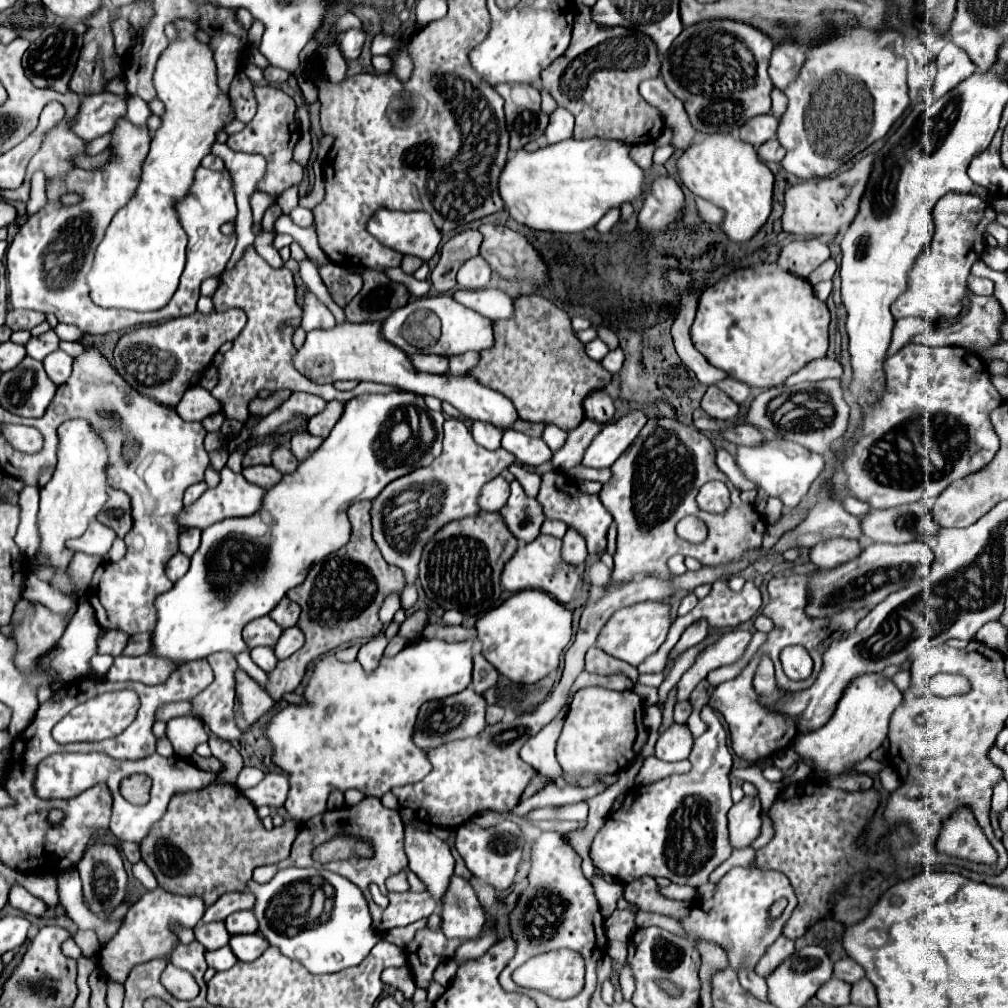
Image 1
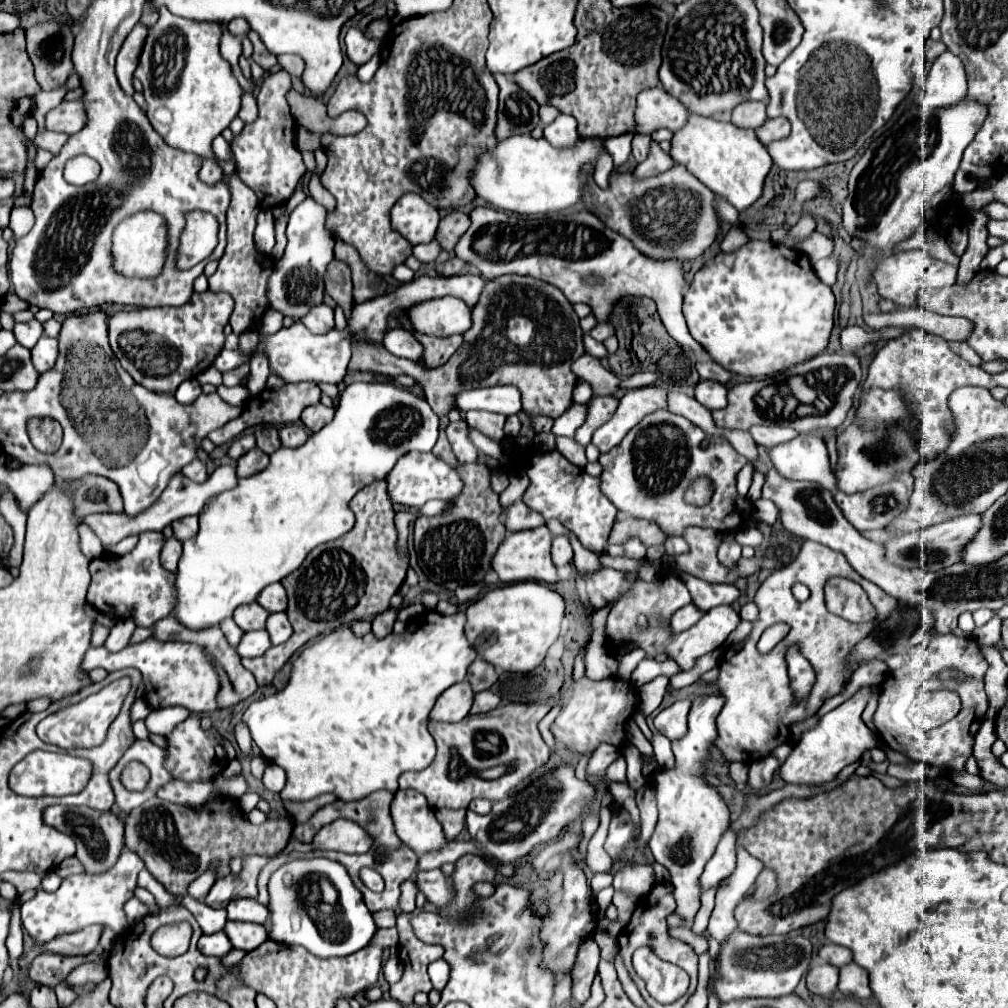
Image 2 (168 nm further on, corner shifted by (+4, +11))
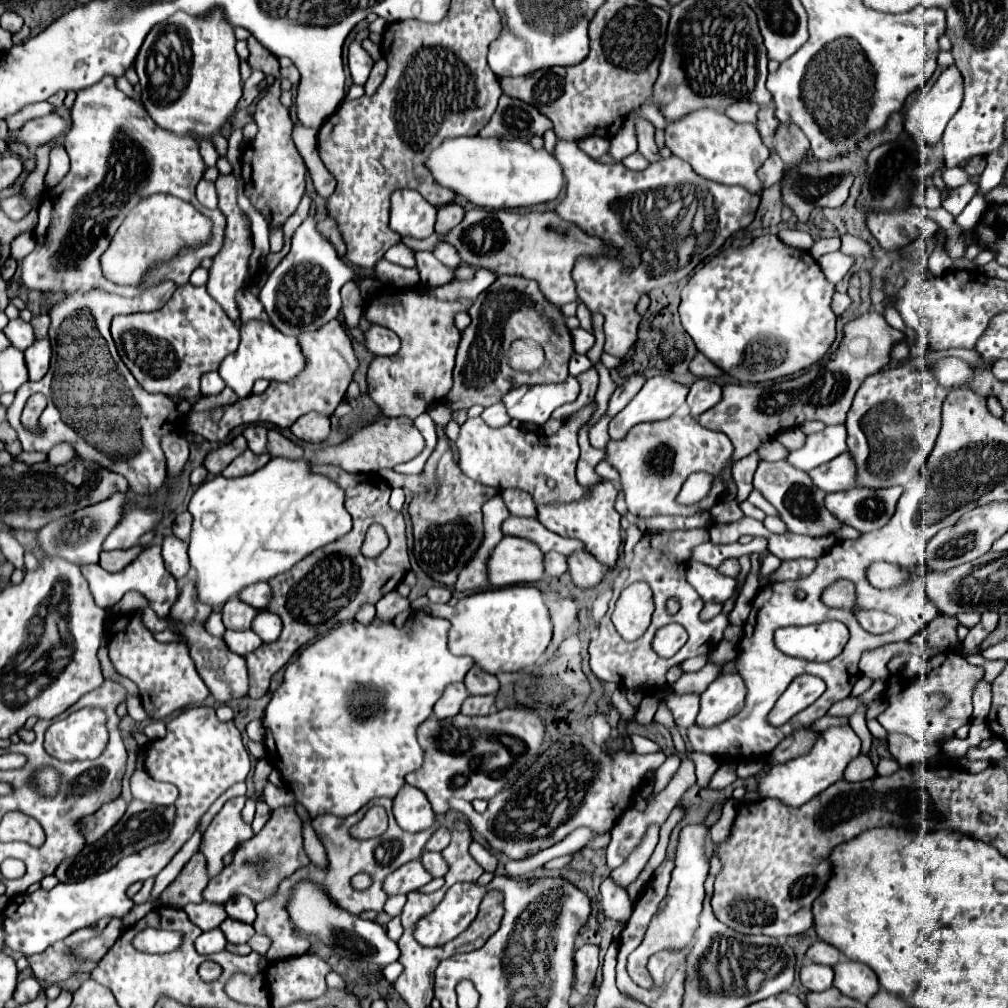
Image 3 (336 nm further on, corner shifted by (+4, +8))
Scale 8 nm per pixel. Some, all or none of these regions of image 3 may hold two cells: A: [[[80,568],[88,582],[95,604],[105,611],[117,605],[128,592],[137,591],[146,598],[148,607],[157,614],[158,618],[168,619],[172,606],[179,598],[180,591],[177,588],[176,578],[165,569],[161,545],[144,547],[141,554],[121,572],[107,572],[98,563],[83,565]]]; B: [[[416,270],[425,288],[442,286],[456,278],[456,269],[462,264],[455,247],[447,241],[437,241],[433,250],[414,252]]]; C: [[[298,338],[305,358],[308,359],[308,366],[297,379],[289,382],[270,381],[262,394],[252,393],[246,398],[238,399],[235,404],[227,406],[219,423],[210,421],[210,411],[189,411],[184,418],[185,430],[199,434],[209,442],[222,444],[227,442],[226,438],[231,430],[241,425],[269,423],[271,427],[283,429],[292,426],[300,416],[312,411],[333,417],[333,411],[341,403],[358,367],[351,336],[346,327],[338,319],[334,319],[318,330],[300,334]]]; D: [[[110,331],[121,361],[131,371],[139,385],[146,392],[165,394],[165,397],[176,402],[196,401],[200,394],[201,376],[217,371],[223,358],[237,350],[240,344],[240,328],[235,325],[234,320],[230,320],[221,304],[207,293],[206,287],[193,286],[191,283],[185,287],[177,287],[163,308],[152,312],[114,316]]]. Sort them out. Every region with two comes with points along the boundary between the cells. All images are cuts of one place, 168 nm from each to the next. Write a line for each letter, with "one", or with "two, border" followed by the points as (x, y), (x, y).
A: one
B: two, border (430, 251), (439, 261), (456, 268)
C: one
D: one

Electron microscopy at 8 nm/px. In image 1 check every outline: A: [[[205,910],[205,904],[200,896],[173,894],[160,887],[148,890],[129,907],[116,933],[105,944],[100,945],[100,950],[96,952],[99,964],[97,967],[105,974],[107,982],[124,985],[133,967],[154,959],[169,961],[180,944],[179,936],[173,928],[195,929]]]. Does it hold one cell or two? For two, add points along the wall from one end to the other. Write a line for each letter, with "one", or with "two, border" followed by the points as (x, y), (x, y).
A: one

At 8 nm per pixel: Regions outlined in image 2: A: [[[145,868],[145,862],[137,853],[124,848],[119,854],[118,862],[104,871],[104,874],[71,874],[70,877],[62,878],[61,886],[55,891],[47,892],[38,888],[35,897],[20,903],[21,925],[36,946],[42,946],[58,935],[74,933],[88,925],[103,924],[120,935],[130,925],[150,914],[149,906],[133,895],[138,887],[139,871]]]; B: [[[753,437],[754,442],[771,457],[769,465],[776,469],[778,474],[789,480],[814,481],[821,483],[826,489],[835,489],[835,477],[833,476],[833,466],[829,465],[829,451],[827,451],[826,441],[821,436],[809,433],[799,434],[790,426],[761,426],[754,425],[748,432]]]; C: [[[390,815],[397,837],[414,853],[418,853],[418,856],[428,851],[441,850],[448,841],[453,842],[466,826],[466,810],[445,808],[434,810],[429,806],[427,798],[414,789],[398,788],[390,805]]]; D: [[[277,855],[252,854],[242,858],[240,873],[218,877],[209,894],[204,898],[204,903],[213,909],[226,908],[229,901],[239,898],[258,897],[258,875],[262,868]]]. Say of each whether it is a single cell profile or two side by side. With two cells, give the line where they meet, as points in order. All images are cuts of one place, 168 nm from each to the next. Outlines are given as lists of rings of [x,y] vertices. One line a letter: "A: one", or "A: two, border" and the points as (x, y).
A: two, border (133, 895), (123, 905), (126, 919), (130, 924)
B: two, border (800, 434), (783, 442), (767, 450)
C: two, border (435, 810), (436, 819), (442, 827), (442, 833), (447, 842)
D: one

